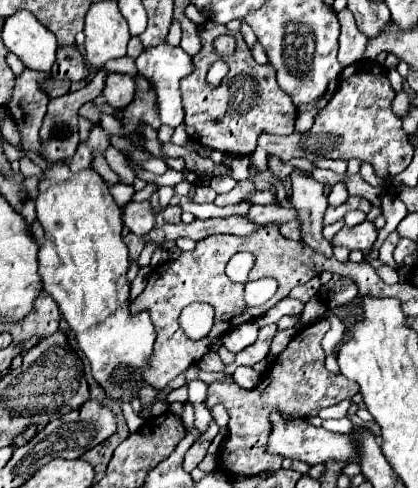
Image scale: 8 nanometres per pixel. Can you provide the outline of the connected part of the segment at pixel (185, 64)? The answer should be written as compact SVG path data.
M160 44L156 48L150 48L150 50L144 50L138 58L136 58L136 66L138 66L138 72L144 74L156 88L158 92L158 103L160 104L160 118L162 118L162 124L168 124L168 126L178 126L182 120L184 120L184 110L182 107L182 98L180 88L180 80L184 76L188 76L192 72L192 58L180 48L172 48L168 44Z

